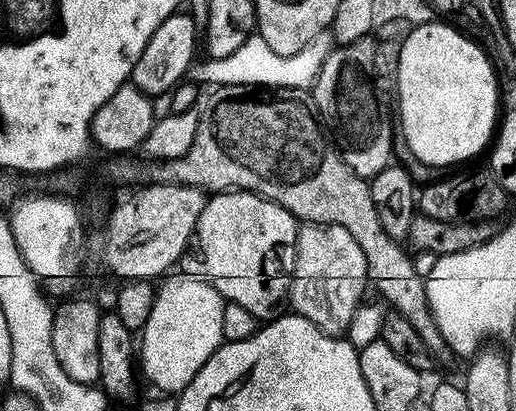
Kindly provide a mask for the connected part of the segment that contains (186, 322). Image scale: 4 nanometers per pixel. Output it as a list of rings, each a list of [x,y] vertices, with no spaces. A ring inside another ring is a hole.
[[[186,272],[168,275],[156,289],[151,315],[139,338],[139,368],[163,394],[179,394],[224,341],[223,310],[226,300],[202,277]]]

